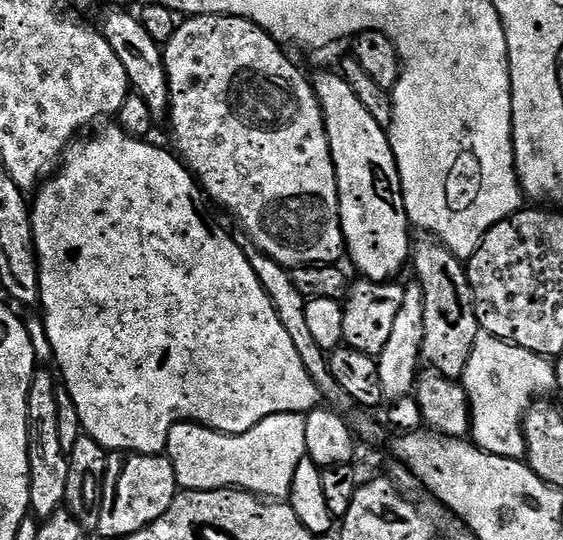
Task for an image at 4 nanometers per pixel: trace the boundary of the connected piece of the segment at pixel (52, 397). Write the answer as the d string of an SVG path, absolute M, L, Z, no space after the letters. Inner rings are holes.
M44 369L37 370L28 394L28 452L30 453L30 511L37 520L49 519L66 503L66 481L70 477L68 452L62 449L62 437L58 437L58 379Z

